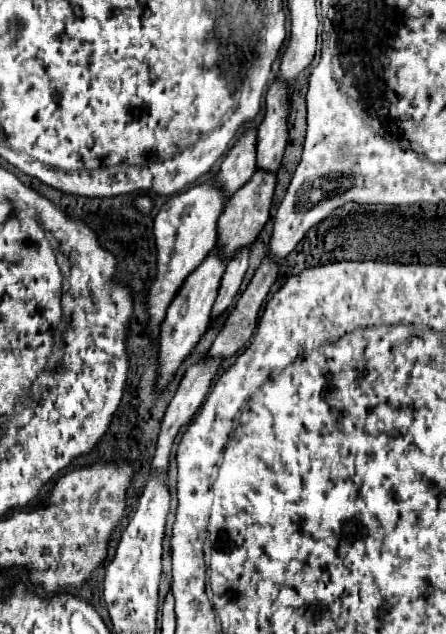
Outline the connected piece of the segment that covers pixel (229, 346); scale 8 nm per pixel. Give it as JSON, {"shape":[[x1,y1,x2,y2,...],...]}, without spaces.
{"shape":[[264,259,254,279,250,281,248,289,242,293,240,301,228,315,216,341,212,343,208,351,208,359,224,361,248,345,256,327,258,311,270,291,270,285,276,281,276,275,278,275,278,267,268,259]]}

